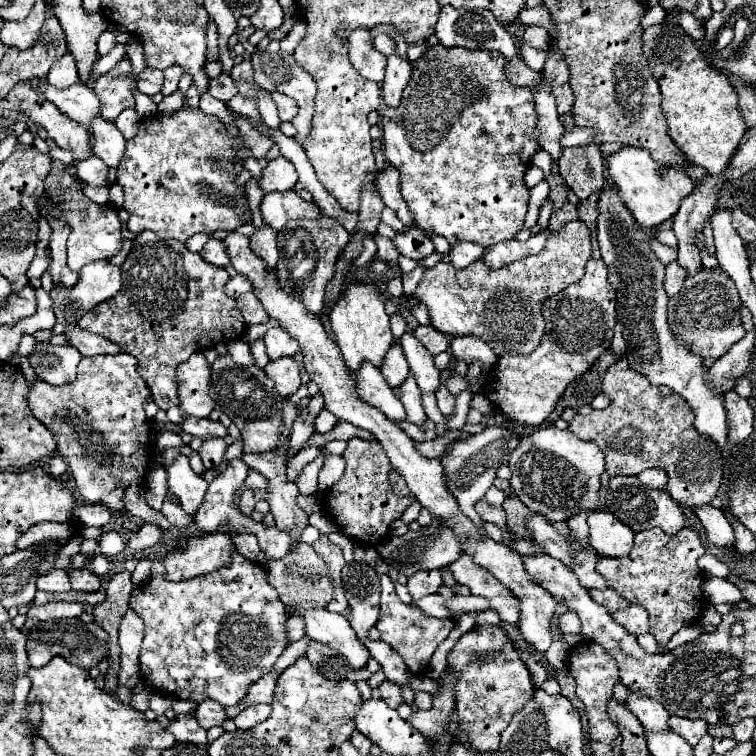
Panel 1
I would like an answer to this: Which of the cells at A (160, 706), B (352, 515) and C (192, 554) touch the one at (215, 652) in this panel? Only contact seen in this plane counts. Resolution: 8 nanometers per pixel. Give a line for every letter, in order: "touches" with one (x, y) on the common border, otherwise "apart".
A: touches (163, 694)
B: apart
C: touches (197, 574)

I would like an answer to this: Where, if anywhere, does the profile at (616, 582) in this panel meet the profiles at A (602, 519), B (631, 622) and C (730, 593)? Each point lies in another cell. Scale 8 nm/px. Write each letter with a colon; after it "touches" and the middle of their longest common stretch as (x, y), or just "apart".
A: touches (621, 556)
B: touches (646, 612)
C: touches (702, 590)

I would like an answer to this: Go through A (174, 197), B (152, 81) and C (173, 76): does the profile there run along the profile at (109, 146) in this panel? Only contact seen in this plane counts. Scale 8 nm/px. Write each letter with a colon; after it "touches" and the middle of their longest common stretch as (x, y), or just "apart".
A: touches (124, 154)
B: apart
C: apart

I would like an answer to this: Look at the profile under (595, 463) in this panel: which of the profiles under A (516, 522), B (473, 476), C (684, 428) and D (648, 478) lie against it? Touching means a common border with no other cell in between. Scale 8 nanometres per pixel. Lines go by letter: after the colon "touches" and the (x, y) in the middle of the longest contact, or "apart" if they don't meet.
A: touches (524, 504)
B: touches (512, 451)
C: touches (590, 440)
D: apart

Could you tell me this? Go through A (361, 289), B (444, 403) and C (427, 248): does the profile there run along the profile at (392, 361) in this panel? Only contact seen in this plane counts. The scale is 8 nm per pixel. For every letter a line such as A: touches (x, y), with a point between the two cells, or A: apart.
A: touches (386, 353)
B: apart
C: apart

